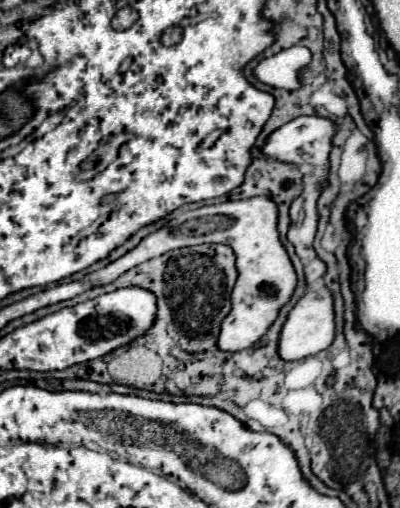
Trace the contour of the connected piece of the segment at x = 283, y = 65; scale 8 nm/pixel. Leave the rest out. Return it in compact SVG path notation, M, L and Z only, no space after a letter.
M291 46L269 58L263 58L253 68L253 74L267 86L295 90L295 86L299 86L299 68L309 64L309 60L311 52L305 46Z

